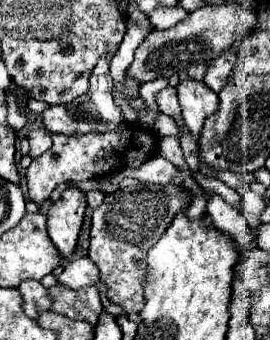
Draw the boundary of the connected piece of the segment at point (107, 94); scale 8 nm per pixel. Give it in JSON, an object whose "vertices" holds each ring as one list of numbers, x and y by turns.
{"vertices":[[100,58,98,66,94,68,94,74,90,78,90,90,86,92,86,96,76,98,70,104,62,104,62,106,50,106,42,112,42,122,44,128,56,134,74,134,74,132,102,132,102,130,118,130,124,124,122,112,118,110,118,106,114,106,112,100,112,86,114,80,110,76,108,70,108,62,106,58]]}

